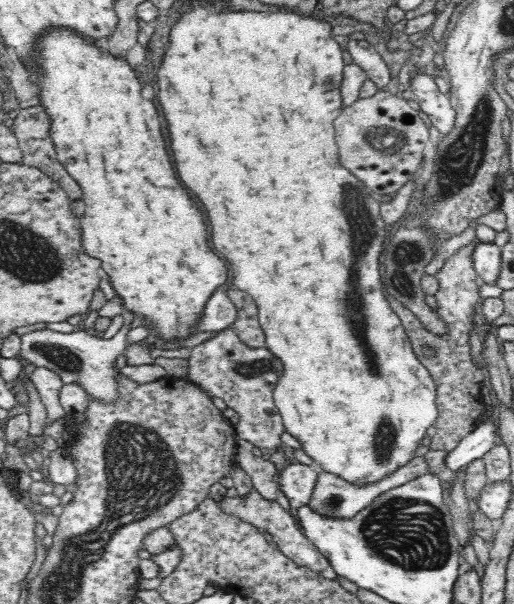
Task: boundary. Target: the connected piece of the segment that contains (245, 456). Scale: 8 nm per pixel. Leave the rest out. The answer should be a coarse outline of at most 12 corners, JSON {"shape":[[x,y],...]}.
{"shape":[[237,437],[234,459],[265,500],[278,497],[276,467]]}

